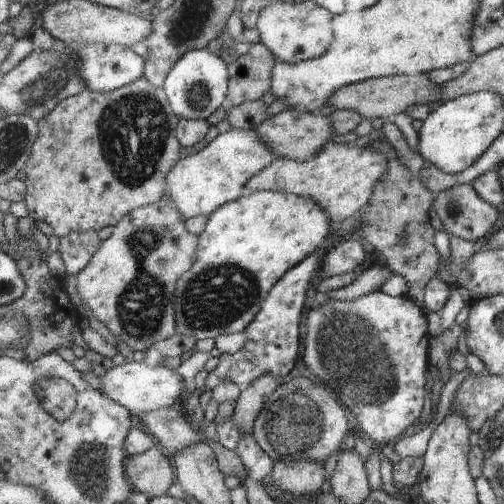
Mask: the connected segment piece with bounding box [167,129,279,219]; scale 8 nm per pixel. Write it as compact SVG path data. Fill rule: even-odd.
M230 129L218 134L196 154L187 155L168 176L167 197L176 202L185 219L209 216L223 204L243 196L244 187L250 179L271 165L275 155L258 137L253 129Z

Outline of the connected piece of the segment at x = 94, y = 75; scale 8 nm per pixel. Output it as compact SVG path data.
M122 45L79 46L81 78L90 90L110 92L134 84L145 75L145 57Z

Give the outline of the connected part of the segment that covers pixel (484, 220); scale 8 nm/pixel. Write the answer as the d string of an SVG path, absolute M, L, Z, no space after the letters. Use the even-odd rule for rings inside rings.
M469 183L433 194L432 209L446 234L470 242L489 234L501 211L484 202Z

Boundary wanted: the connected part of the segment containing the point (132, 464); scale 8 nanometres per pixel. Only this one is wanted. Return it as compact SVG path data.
M152 447L147 453L128 455L125 461L127 479L135 491L149 496L163 497L175 483L175 470L169 466L169 458Z

